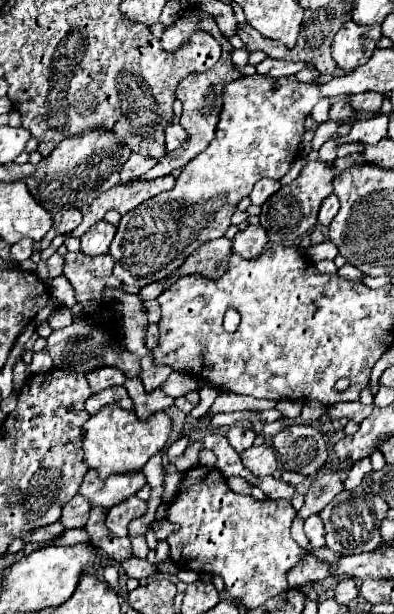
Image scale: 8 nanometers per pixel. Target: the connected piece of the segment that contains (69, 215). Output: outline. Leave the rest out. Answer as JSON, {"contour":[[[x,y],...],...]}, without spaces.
{"contour":[[[71,208],[71,210],[61,210],[53,216],[53,228],[45,234],[45,238],[41,240],[41,250],[47,248],[51,244],[51,240],[57,234],[67,234],[71,230],[75,230],[81,224],[81,210]]]}

